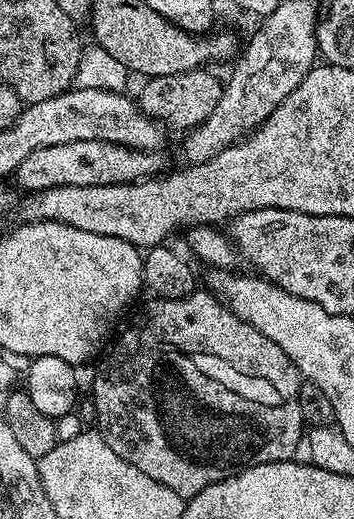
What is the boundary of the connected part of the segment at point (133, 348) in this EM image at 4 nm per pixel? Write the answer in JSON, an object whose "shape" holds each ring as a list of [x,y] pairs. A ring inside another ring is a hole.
{"shape":[[[197,290],[186,298],[177,300],[161,300],[152,298],[148,309],[125,330],[120,341],[112,348],[112,353],[104,360],[104,365],[96,372],[92,380],[92,404],[96,407],[95,427],[106,438],[106,446],[118,454],[130,466],[138,466],[142,474],[150,474],[154,482],[162,482],[174,494],[185,498],[197,496],[206,486],[214,486],[214,482],[222,482],[240,472],[244,468],[253,468],[259,464],[273,464],[283,460],[291,460],[296,455],[298,442],[305,435],[306,425],[304,415],[300,409],[300,385],[302,377],[300,371],[282,354],[279,346],[274,346],[266,334],[258,334],[252,324],[242,322],[242,318],[234,315],[219,296],[208,290]]]}

